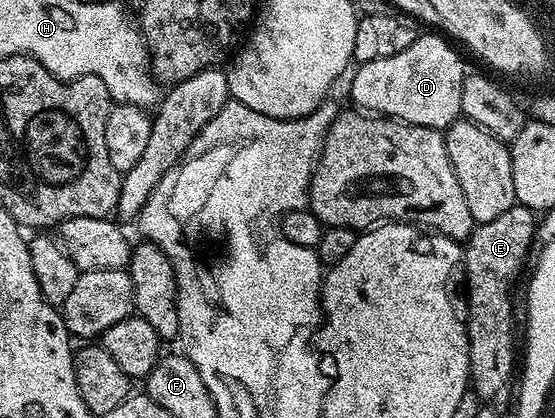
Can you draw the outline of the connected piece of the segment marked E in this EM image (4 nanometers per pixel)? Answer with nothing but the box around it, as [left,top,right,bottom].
[463,204,538,398]

